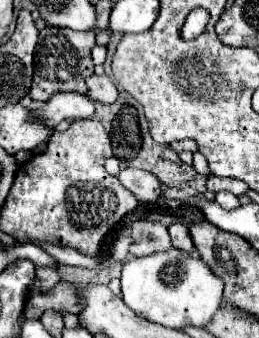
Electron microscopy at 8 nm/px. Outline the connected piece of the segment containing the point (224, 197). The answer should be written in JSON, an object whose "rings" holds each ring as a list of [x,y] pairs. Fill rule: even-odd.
{"rings":[[[220,191],[220,193],[216,193],[216,203],[218,203],[222,209],[232,211],[232,209],[236,209],[236,207],[240,205],[240,199],[238,199],[236,195],[228,193],[228,191]]]}

